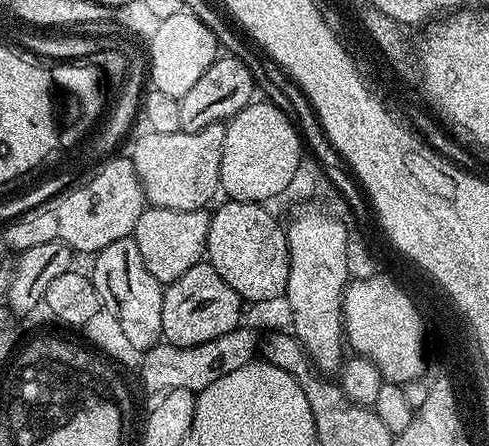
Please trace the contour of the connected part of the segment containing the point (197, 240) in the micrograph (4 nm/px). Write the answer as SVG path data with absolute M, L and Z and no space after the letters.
M145 207L142 218L134 226L131 239L136 241L138 254L146 262L146 270L154 274L161 286L167 286L182 278L186 270L203 261L208 251L208 231L211 215L205 209L170 210L169 208Z

